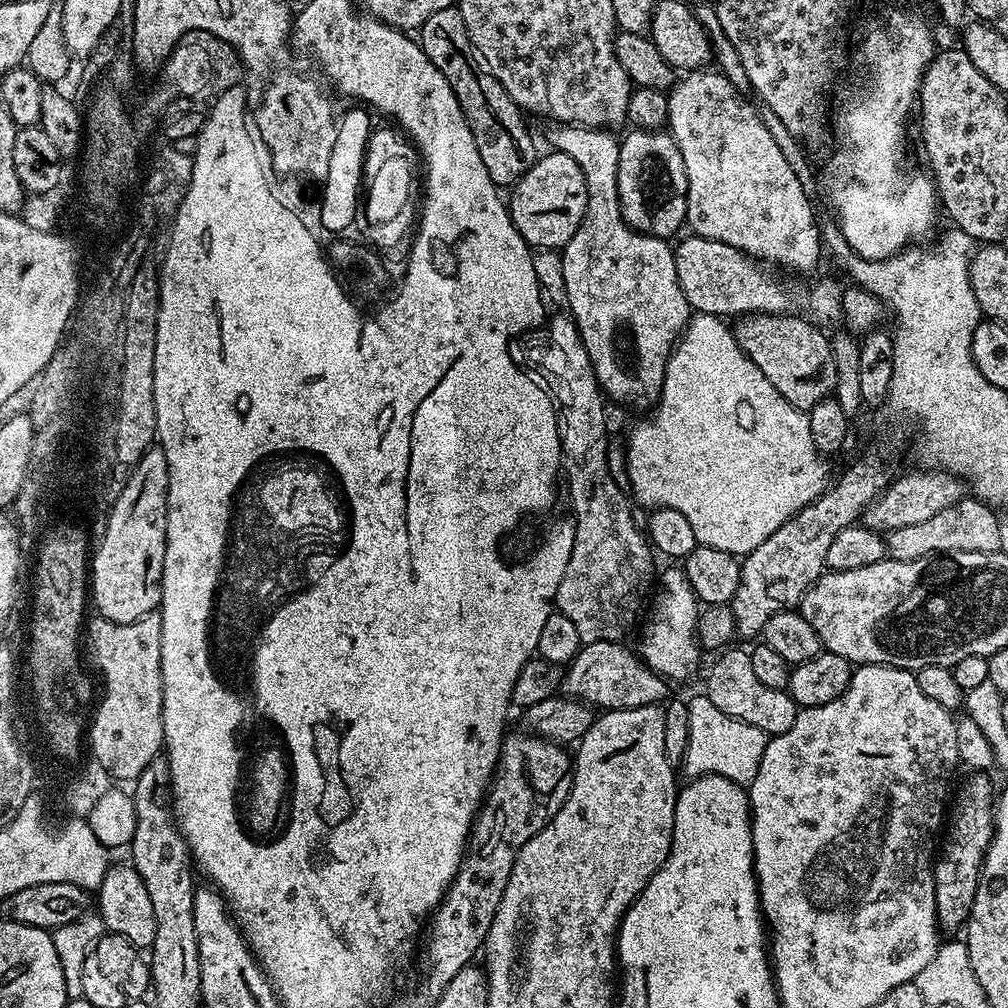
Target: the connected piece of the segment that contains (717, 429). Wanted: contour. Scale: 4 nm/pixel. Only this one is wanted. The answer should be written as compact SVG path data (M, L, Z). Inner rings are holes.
M705 312L693 315L689 319L688 325L680 333L669 357L668 365L664 371L664 385L660 387L659 397L654 407L647 413L645 420L640 420L632 428L632 433L626 437L628 476L630 496L639 507L645 510L655 510L657 508L669 508L678 510L686 522L690 522L690 530L694 530L694 538L697 545L714 550L728 552L731 556L743 558L749 552L758 550L778 526L782 526L798 510L802 510L806 505L813 504L822 493L827 492L830 487L830 476L828 480L828 464L825 457L814 446L814 434L810 434L810 422L808 412L790 406L774 386L770 386L766 374L750 362L750 358L738 346L735 331L728 328L723 319L719 316L711 316Z

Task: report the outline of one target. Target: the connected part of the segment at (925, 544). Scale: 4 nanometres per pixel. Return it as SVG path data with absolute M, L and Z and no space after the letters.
M965 498L941 513L934 514L934 518L926 522L902 526L902 530L887 533L886 552L893 560L923 560L926 556L949 552L998 552L1001 551L1000 521L1001 517L991 504Z

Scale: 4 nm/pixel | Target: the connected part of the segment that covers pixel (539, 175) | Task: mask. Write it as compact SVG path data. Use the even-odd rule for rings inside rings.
M549 151L549 156L541 155L522 174L522 178L511 185L510 211L512 225L522 234L522 238L533 249L550 248L562 250L574 238L574 230L586 214L588 191L582 166L565 152Z

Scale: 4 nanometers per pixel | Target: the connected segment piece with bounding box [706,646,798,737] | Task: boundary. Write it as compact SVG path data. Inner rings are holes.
M729 647L721 651L720 656L712 664L712 669L708 672L708 688L706 694L722 714L730 718L738 718L750 726L758 726L758 730L767 732L769 737L778 734L786 734L790 726L794 726L794 718L798 711L798 706L794 698L786 690L774 690L771 686L765 686L757 676L745 649Z

